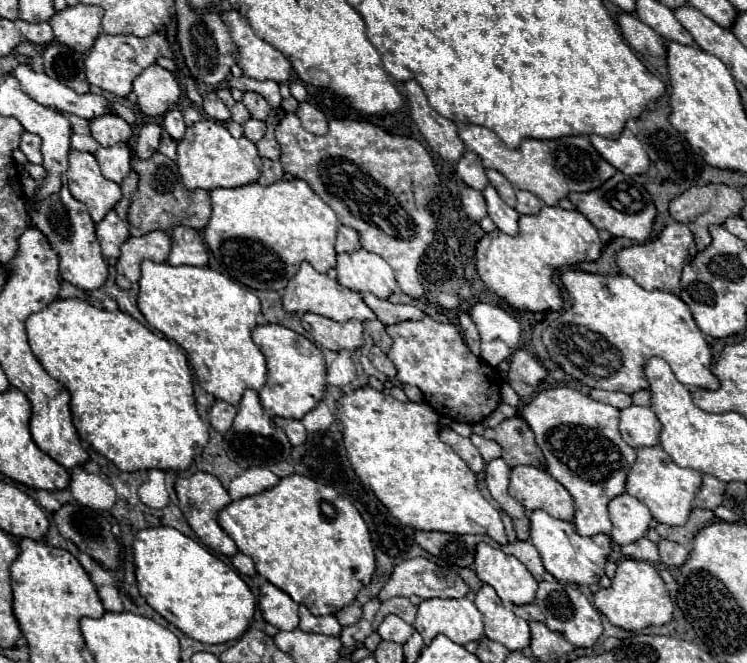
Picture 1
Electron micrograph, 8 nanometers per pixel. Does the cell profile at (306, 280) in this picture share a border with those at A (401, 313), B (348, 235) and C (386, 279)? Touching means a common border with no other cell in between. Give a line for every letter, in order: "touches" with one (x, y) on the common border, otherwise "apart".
A: touches (368, 306)
B: apart
C: touches (348, 288)

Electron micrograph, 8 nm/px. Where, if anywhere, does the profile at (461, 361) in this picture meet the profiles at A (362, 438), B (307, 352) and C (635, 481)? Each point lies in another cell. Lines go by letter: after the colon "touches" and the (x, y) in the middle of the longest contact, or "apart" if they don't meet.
A: touches (431, 407)
B: apart
C: apart

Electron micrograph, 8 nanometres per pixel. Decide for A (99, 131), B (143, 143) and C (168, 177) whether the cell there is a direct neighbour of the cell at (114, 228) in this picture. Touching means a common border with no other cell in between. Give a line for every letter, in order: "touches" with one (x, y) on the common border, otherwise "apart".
A: apart
B: apart
C: touches (128, 229)

